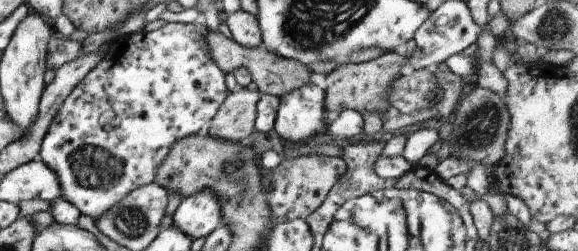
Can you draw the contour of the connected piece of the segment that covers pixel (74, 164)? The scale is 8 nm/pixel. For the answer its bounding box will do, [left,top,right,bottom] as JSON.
[38,20,229,220]

